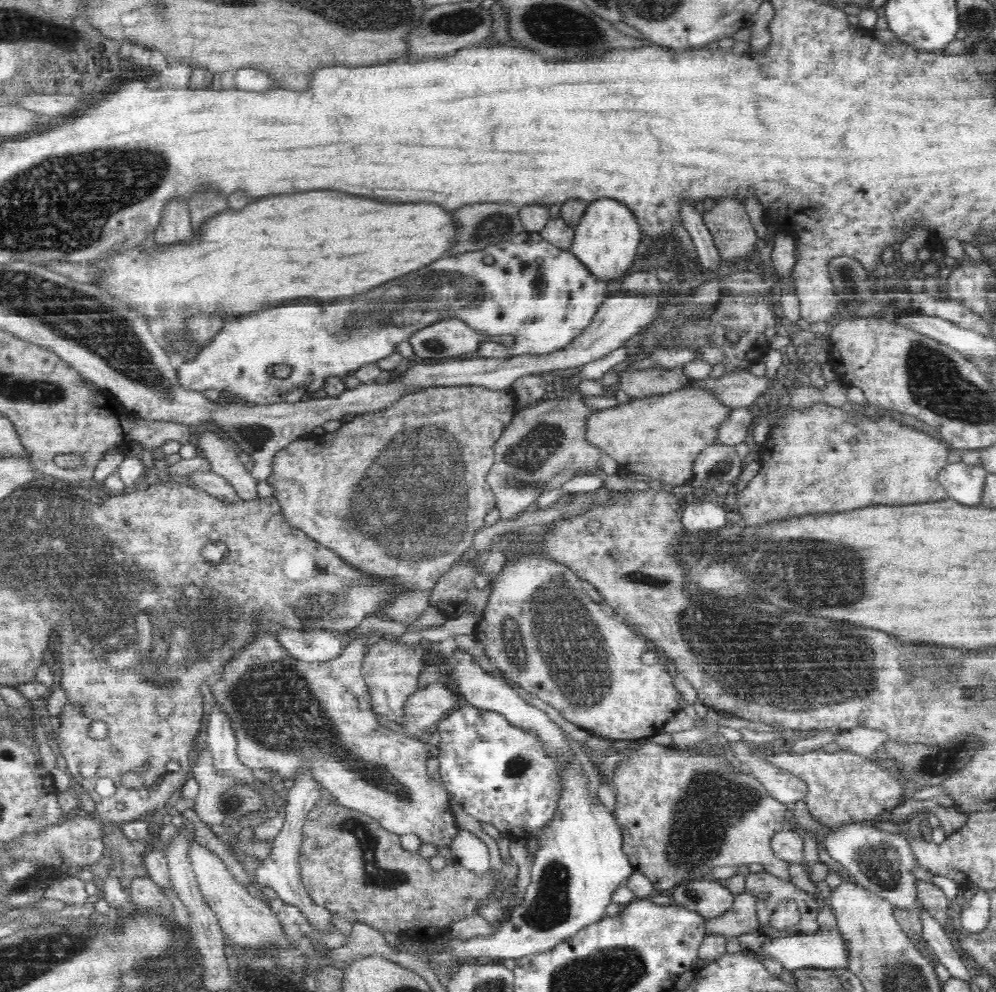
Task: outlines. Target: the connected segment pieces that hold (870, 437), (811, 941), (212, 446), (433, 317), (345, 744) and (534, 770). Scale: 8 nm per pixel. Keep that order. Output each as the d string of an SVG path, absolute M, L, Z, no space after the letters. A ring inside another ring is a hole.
M826 403L813 404L802 409L790 409L781 416L777 423L772 426L770 434L761 445L760 463L761 468L757 475L753 477L747 486L738 493L738 504L740 504L740 514L744 516L746 525L762 525L774 516L786 516L786 512L838 512L838 508L862 508L866 504L884 504L884 505L909 505L916 503L929 503L932 501L941 501L947 499L948 493L938 482L939 472L948 464L948 453L952 448L942 440L940 436L930 436L926 428L918 428L918 424L906 424L902 420L902 415L898 412L890 412L888 409L871 411L870 407L852 404L850 408L846 405L829 405Z
M833 926L827 929L819 928L814 934L796 934L784 938L771 939L762 944L762 948L756 953L748 952L754 958L764 960L765 957L772 957L778 960L786 970L812 967L822 969L842 968L849 970L849 948L846 945L845 936L838 927Z
M206 432L200 435L197 448L210 462L211 470L226 479L236 489L240 500L259 499L256 493L259 480L246 471L245 464L240 462L236 456L238 452L234 451L230 442L222 440L222 437L215 432Z
M524 231L518 233L512 240L495 244L494 246L486 247L480 251L468 252L456 258L442 258L442 260L436 260L424 268L420 268L418 272L410 272L410 274L404 274L400 278L394 278L390 282L384 282L372 290L368 290L366 294L360 294L356 298L334 298L334 300L342 300L346 304L338 304L330 310L324 310L324 304L322 302L292 302L292 304L286 304L286 306L278 306L278 308L270 308L270 310L262 310L259 313L251 313L254 316L243 315L240 316L240 320L228 319L224 323L224 328L202 349L202 352L198 353L198 356L186 364L177 363L178 371L178 383L184 387L184 389L190 389L191 391L204 392L208 388L213 388L221 392L230 392L234 398L238 398L238 401L248 400L252 402L252 405L270 405L278 403L296 403L302 401L304 396L310 395L317 390L320 390L324 386L324 381L328 376L339 376L340 378L346 378L346 374L358 370L362 366L368 364L374 364L386 356L390 356L392 352L396 352L396 346L404 340L408 340L410 336L413 336L418 330L422 328L430 327L430 324L438 323L438 320L446 320L446 318L458 318L470 325L478 332L488 335L490 340L482 342L478 347L478 356L486 358L499 358L505 359L511 356L525 355L526 353L532 353L532 355L541 355L542 353L549 353L561 349L564 345L571 343L581 332L588 326L596 314L598 307L601 306L606 292L605 284L603 282L597 282L595 276L591 276L587 268L574 257L571 251L565 251L553 244L550 244L547 240L540 238L539 232ZM274 364L287 364L291 368L291 374L288 378L276 378L268 374L268 366Z
M261 633L256 641L248 644L242 652L235 656L232 662L226 665L220 680L210 684L209 689L212 692L212 696L214 696L215 702L221 707L223 714L229 718L230 727L233 727L236 741L238 741L237 755L242 764L251 769L271 768L278 773L278 779L292 779L294 776L298 776L300 772L309 771L309 774L313 776L313 780L317 780L319 786L322 786L328 794L334 795L338 799L338 803L374 817L380 821L382 827L390 832L398 833L399 835L414 833L420 837L422 843L436 845L436 847L440 846L440 848L450 847L452 839L459 831L459 827L448 802L448 793L442 790L440 783L436 782L427 771L426 763L430 758L428 742L425 739L416 740L412 737L404 736L404 734L398 734L392 729L384 727L378 721L377 713L373 711L372 703L370 703L369 686L366 685L365 678L362 677L361 672L364 656L369 650L368 639L369 636L364 636L364 638L353 640L348 647L344 648L340 656L334 658L334 660L328 660L326 663L307 663L290 655L283 648L283 645L279 644L279 640L274 639L272 635Z
M470 704L450 711L434 729L441 738L437 756L441 780L470 816L494 825L514 841L529 838L554 818L562 763L546 753L536 732L514 726L499 712Z

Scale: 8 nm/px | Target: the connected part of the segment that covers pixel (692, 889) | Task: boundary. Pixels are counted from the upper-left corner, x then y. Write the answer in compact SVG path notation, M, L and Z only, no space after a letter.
M686 880L674 887L670 902L698 913L706 919L716 919L732 908L734 895L716 881Z

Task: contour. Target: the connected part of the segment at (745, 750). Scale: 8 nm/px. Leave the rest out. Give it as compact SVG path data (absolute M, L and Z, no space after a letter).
M728 741L728 748L740 760L743 768L751 772L764 785L772 798L785 804L794 804L798 800L809 799L809 790L803 780L753 754L753 744L745 741Z

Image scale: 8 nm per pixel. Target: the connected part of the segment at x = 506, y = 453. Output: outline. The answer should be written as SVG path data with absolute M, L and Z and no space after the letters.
M570 392L560 400L546 400L536 403L534 408L518 409L502 431L493 446L495 461L486 476L500 519L519 516L521 512L532 509L544 492L560 488L572 480L576 476L576 468L580 472L590 472L600 467L598 462L604 451L586 440L586 420L596 410L588 408L582 400L582 394Z

